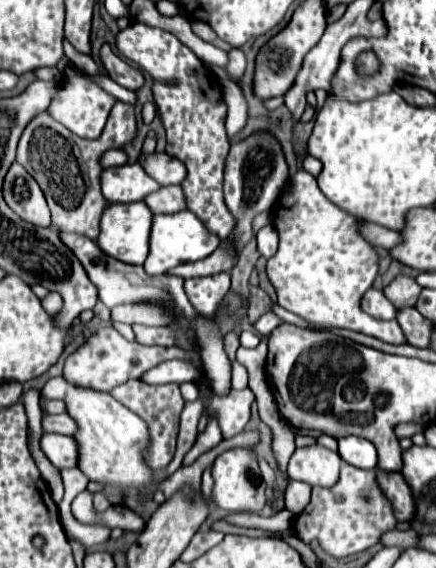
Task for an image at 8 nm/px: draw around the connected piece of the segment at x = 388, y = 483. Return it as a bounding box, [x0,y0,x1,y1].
[377,469,417,521]

